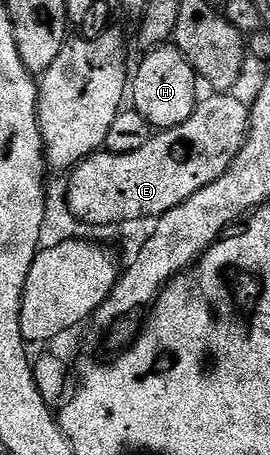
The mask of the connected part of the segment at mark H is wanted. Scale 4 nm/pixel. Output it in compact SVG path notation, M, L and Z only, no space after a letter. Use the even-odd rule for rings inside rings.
M173 43L159 45L144 57L147 58L140 63L136 73L134 70L133 80L129 85L130 100L135 100L132 101L133 108L151 124L152 130L155 131L172 129L185 123L185 119L193 115L195 106L201 100L201 93L195 90L195 81L197 82L195 68Z

